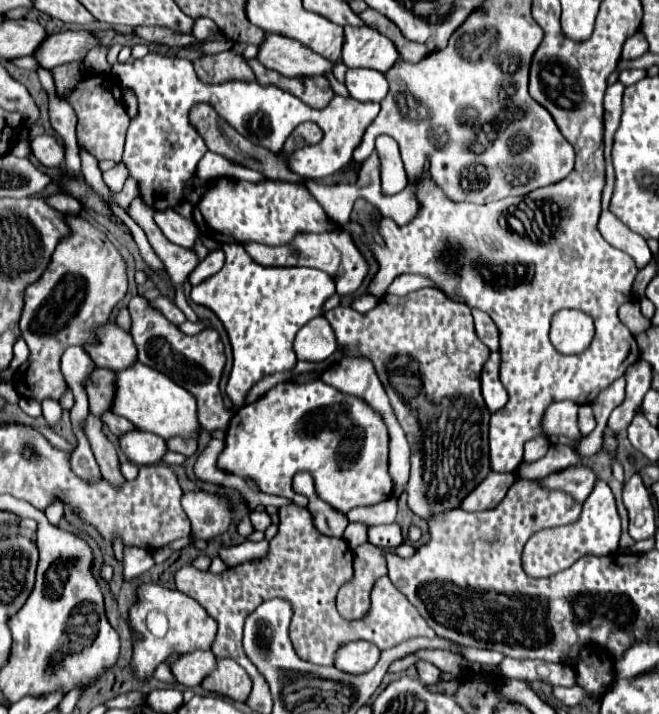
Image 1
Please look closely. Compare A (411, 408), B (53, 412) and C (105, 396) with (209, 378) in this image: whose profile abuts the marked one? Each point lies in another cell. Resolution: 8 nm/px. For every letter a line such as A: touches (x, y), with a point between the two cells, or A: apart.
A: apart
B: apart
C: apart

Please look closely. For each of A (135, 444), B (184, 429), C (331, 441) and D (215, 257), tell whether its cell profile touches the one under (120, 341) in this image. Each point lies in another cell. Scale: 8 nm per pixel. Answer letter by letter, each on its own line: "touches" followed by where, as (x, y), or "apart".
A: apart
B: touches (127, 368)
C: apart
D: apart

